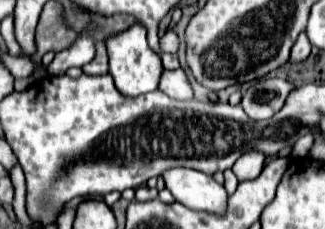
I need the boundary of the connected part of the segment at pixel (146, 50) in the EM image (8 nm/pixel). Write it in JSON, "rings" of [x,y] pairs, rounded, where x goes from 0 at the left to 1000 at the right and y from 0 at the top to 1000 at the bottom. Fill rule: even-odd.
{"rings":[[[412,105],[406,122],[369,140],[363,157],[332,166],[326,210],[332,210],[332,245],[338,245],[338,323],[345,323],[351,367],[369,410],[382,410],[394,428],[425,428],[431,410],[486,393],[505,297],[498,297],[492,245],[480,245],[468,227],[468,210],[455,201],[449,122],[437,105]]]}

